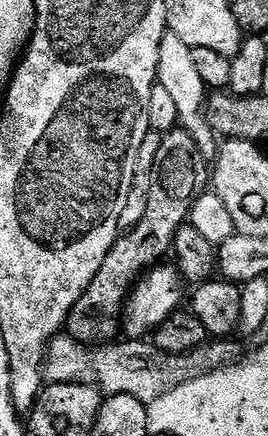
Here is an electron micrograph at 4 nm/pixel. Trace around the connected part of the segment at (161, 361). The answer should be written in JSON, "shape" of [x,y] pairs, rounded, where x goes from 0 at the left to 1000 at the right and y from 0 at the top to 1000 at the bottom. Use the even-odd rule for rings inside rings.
{"shape":[[[224,759],[168,803],[164,862],[213,883],[351,883],[388,904],[496,906],[496,915],[552,924],[646,897],[646,888],[675,888],[675,878],[750,869],[750,860],[896,826],[914,810],[877,778],[802,778],[687,810],[619,810],[549,778],[470,780],[328,796],[261,764]]]}

